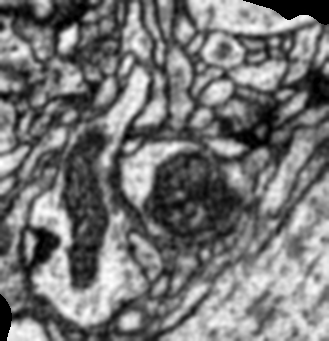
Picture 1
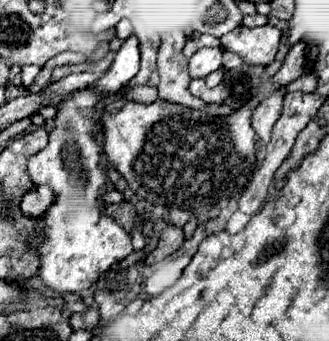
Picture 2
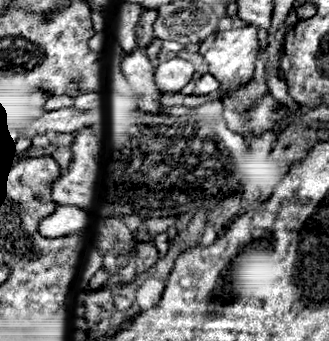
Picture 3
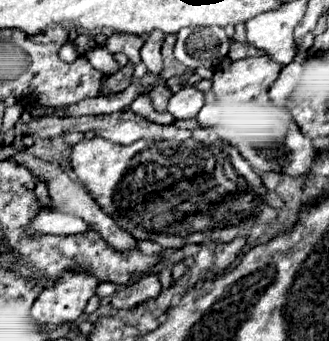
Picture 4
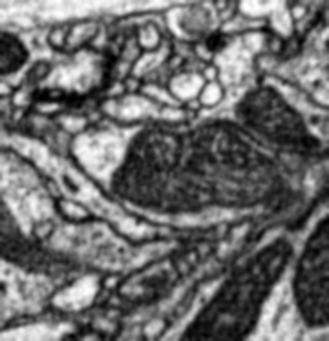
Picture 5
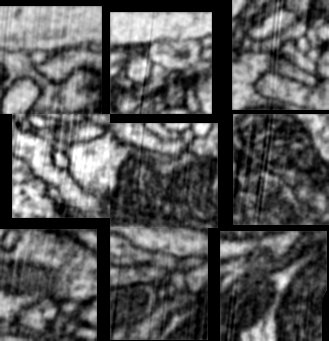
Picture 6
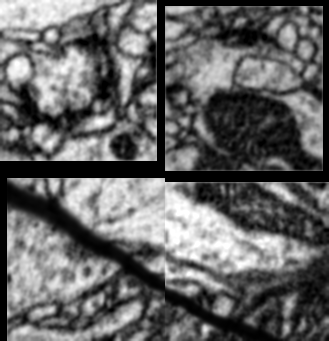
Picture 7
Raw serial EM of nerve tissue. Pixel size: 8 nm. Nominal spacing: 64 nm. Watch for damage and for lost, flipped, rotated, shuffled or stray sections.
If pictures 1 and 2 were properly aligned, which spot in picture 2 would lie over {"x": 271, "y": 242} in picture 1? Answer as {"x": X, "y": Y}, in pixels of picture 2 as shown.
{"x": 260, "y": 208}

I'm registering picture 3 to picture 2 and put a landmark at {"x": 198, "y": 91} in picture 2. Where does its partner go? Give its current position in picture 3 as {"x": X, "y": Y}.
{"x": 173, "y": 98}

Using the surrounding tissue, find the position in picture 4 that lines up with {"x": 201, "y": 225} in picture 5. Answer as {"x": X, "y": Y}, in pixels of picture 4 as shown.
{"x": 189, "y": 247}

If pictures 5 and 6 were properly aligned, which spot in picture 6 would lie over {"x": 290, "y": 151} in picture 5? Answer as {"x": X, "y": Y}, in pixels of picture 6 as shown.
{"x": 296, "y": 174}

